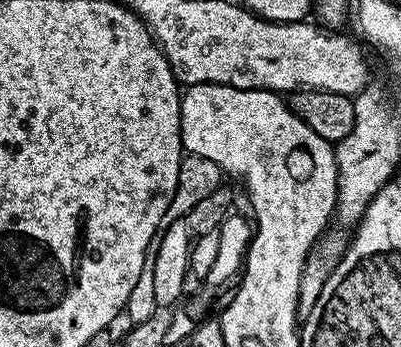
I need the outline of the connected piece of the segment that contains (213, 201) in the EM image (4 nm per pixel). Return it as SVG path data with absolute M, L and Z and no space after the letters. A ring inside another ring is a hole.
M220 187L207 198L202 198L181 218L174 219L170 225L160 234L158 238L151 262L153 269L153 297L156 306L172 308L182 300L184 296L185 275L190 270L191 263L183 257L189 251L187 239L197 237L199 235L212 236L227 216L225 207L231 201L231 193L226 187ZM171 226L171 228L169 228ZM177 256L177 257L173 257Z

